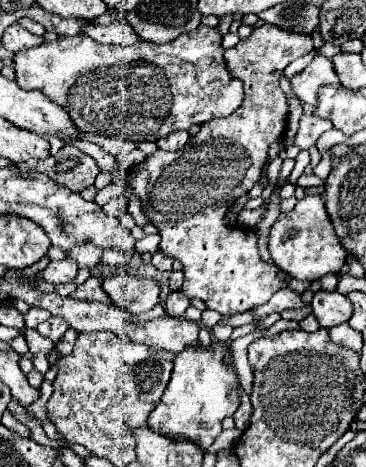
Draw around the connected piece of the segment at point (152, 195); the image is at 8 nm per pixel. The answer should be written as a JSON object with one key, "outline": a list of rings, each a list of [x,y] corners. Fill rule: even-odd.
{"outline":[[[264,23],[262,27],[254,29],[248,39],[240,41],[232,49],[226,49],[224,55],[228,71],[244,83],[244,103],[232,115],[204,123],[200,133],[190,137],[184,149],[176,153],[158,149],[152,155],[148,155],[142,163],[138,163],[129,174],[131,188],[142,199],[144,215],[160,233],[162,241],[158,245],[158,251],[184,265],[182,293],[190,299],[202,299],[208,305],[208,309],[214,309],[222,315],[242,313],[260,303],[266,303],[268,297],[272,297],[272,293],[284,287],[284,281],[278,277],[276,265],[260,259],[256,233],[252,229],[224,225],[224,219],[230,205],[258,183],[258,179],[262,177],[262,167],[268,161],[270,145],[282,141],[286,133],[290,107],[284,91],[280,89],[282,71],[294,59],[304,57],[312,49],[314,41],[310,33],[296,33],[292,29],[282,29],[270,23]]]}

